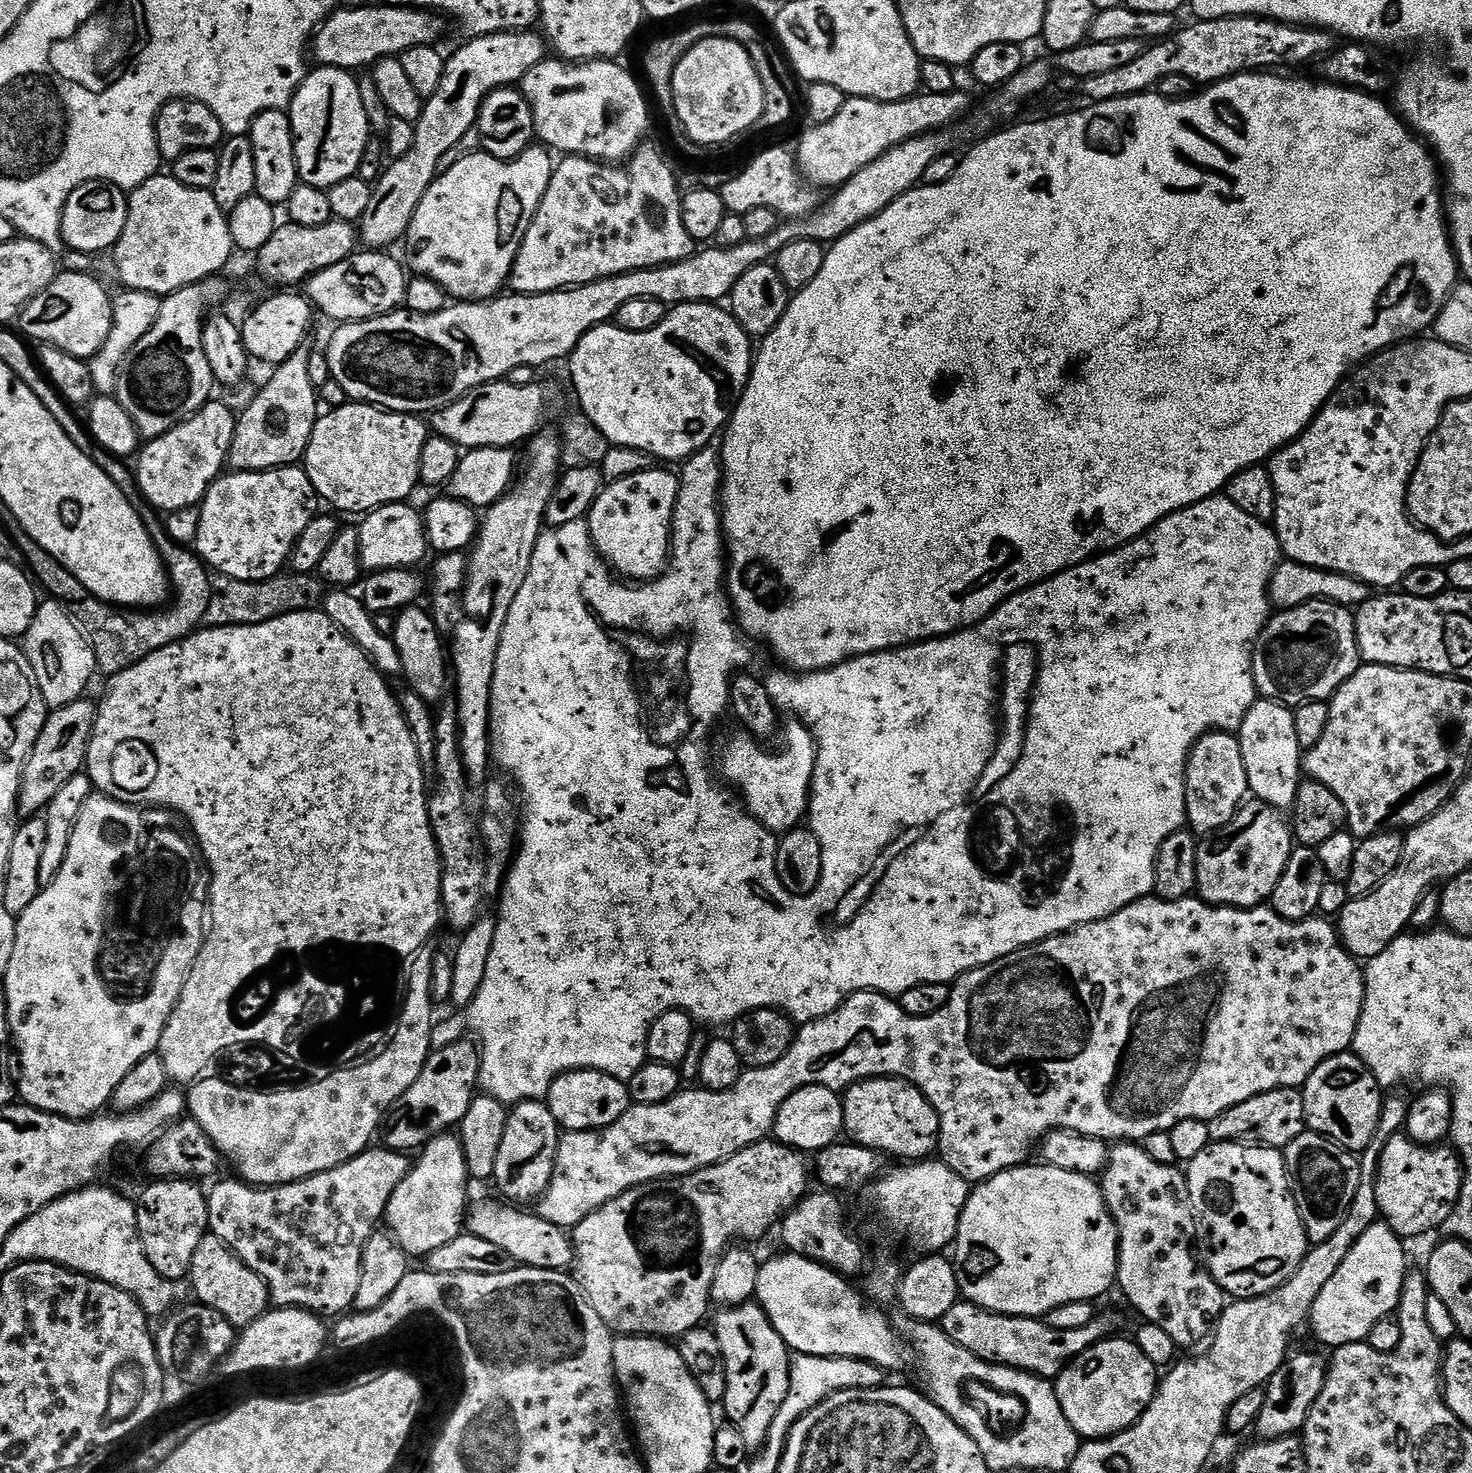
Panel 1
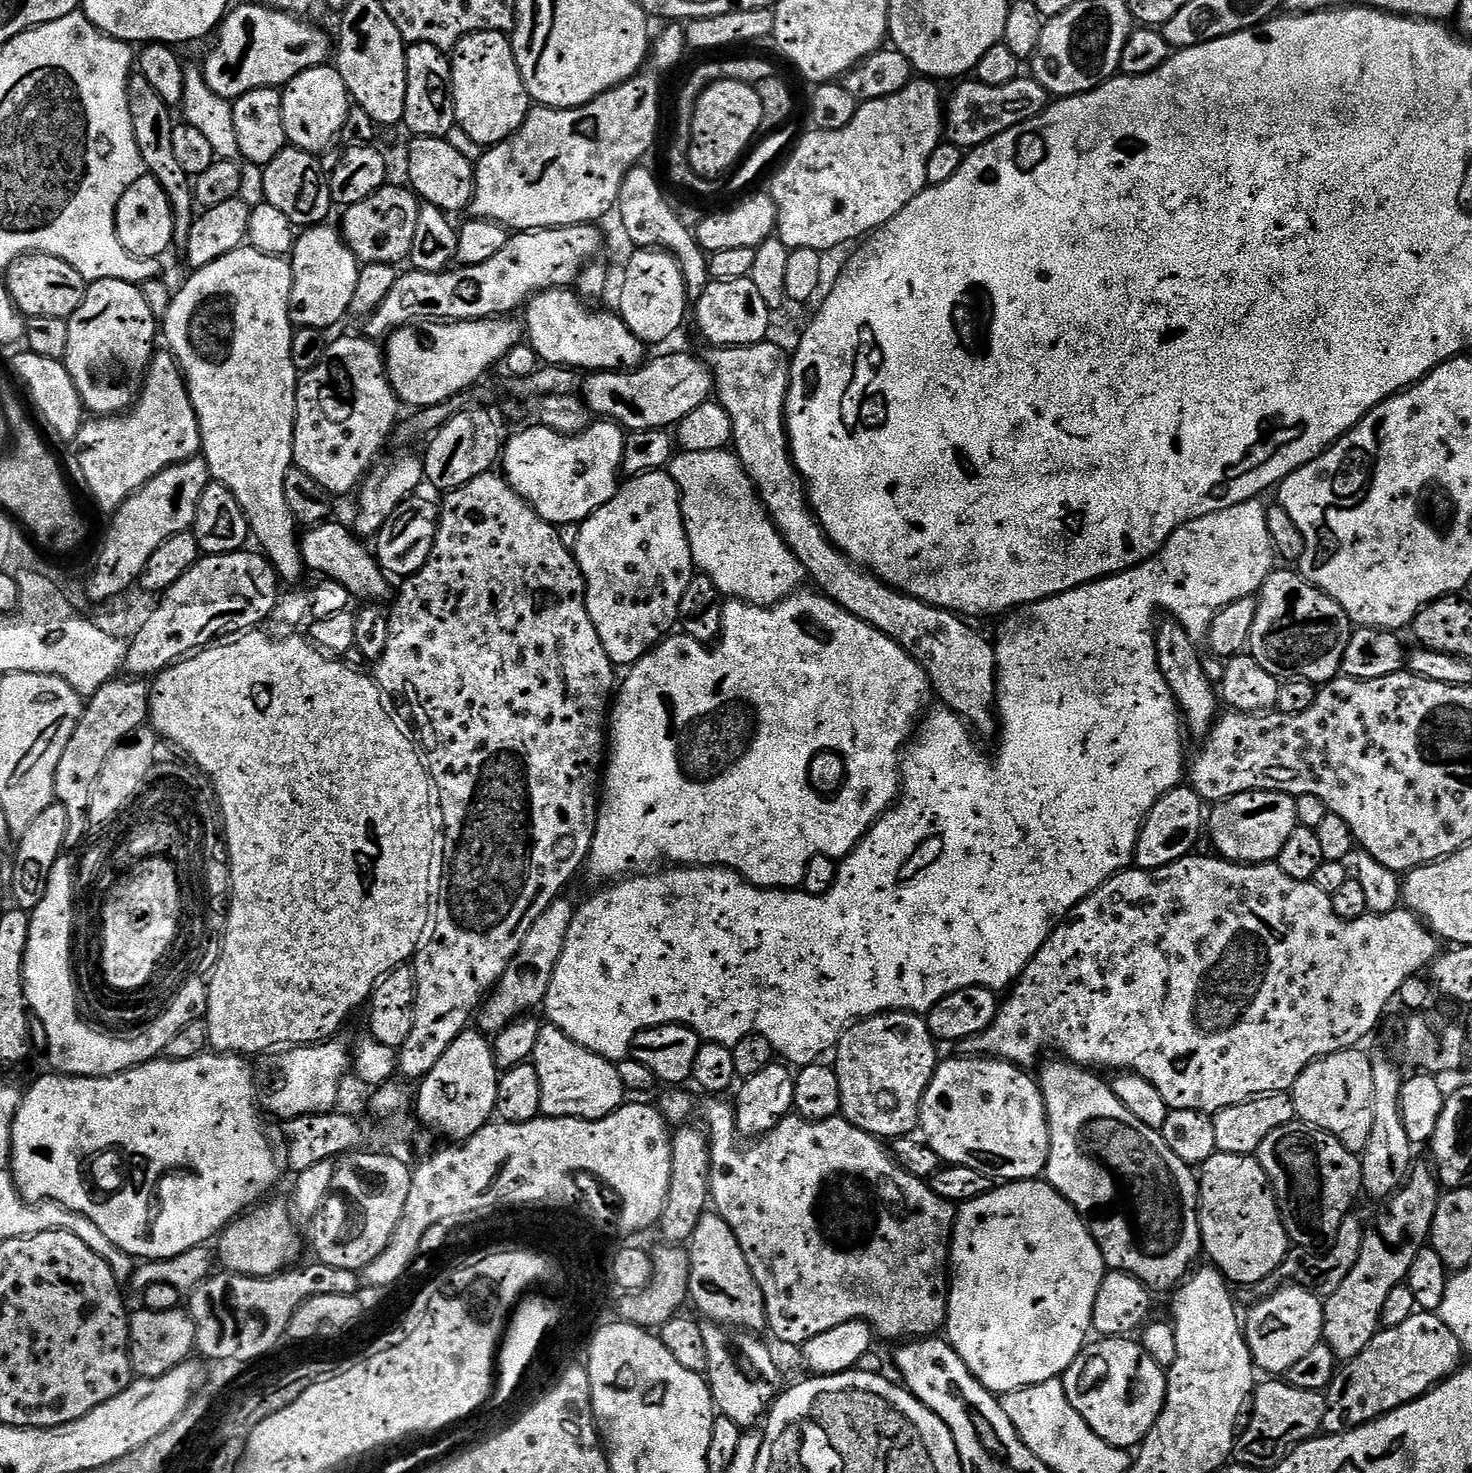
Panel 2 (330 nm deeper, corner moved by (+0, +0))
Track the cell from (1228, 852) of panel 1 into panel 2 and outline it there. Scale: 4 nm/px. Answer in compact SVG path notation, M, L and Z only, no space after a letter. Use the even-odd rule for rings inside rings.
M1247 792L1229 800L1219 801L1211 809L1206 828L1212 831L1212 844L1225 860L1236 864L1267 864L1280 855L1286 838L1294 834L1296 823L1296 797L1285 792Z

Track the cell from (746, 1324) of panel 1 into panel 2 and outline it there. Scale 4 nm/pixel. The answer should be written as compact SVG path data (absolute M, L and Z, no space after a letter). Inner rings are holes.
M705 1214L692 1235L688 1295L691 1303L696 1303L701 1317L721 1326L759 1333L767 1325L764 1295L750 1270L750 1262L746 1262L746 1254L742 1254L734 1230L718 1215Z

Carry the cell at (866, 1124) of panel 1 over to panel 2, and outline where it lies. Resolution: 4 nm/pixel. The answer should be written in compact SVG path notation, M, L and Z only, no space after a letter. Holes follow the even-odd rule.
M879 1012L845 1028L834 1049L843 1119L877 1138L913 1135L920 1126L922 1098L936 1073L936 1047L927 1019L915 1012Z

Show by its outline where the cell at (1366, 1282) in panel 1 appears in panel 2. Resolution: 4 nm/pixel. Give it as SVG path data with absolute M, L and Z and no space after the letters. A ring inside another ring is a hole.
M1282 1287L1273 1296L1267 1296L1260 1303L1251 1305L1247 1312L1246 1335L1252 1363L1261 1373L1287 1374L1294 1362L1310 1354L1310 1350L1322 1342L1324 1300L1307 1288Z

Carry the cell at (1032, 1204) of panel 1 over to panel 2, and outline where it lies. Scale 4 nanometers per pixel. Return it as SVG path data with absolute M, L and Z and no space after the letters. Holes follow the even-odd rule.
M1043 1179L1004 1182L993 1187L992 1191L986 1193L985 1196L979 1196L959 1205L956 1224L952 1227L950 1264L954 1271L950 1276L946 1339L952 1345L953 1350L960 1355L962 1362L966 1362L966 1366L972 1371L974 1378L978 1378L978 1382L982 1382L982 1386L986 1386L986 1390L1003 1394L1063 1377L1065 1370L1072 1365L1080 1351L1089 1343L1092 1332L1094 1298L1098 1298L1098 1286L1102 1286L1102 1278L1106 1271L1104 1256L1080 1213Z

